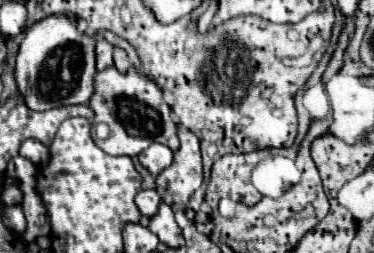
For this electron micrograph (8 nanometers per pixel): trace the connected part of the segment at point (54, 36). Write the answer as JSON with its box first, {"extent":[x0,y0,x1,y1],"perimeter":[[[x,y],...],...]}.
{"extent":[16,16,96,112],"perimeter":[[[46,16],[34,22],[22,36],[20,52],[16,56],[16,86],[26,106],[36,112],[58,106],[86,104],[92,98],[92,82],[96,74],[96,40],[80,34],[76,20],[70,16]]]}

